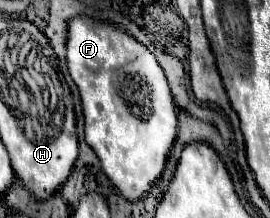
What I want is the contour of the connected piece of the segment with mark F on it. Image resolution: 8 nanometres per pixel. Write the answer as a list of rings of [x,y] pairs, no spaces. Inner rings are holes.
[[[86,16],[68,24],[68,70],[76,82],[84,108],[86,142],[96,152],[102,172],[120,194],[136,202],[164,172],[176,140],[178,106],[172,100],[166,76],[144,44],[126,32]],[[132,64],[136,70],[132,70]],[[122,72],[122,74],[120,74]],[[128,74],[140,74],[140,86],[126,84]]]

